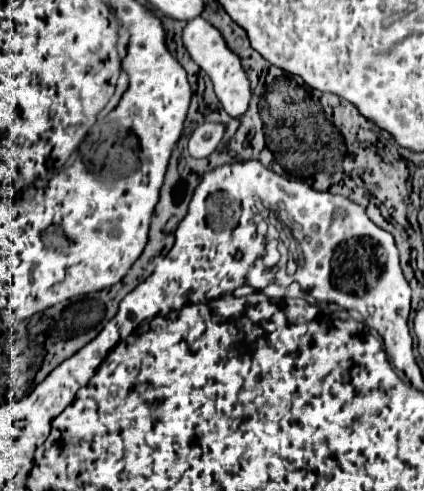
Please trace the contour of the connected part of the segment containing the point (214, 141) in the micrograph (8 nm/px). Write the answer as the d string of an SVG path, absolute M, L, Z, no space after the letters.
M206 122L206 124L200 124L192 136L190 136L190 142L188 142L188 150L192 156L210 156L216 146L220 144L224 136L224 126L222 124L214 124L214 122Z

